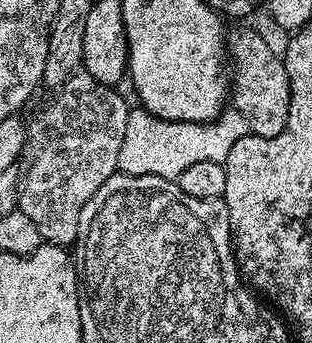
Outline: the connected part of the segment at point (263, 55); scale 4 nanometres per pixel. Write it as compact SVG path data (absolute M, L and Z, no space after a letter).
M252 28L231 29L227 33L226 56L230 61L230 104L248 123L247 131L253 136L277 136L288 116L289 82L283 59Z

